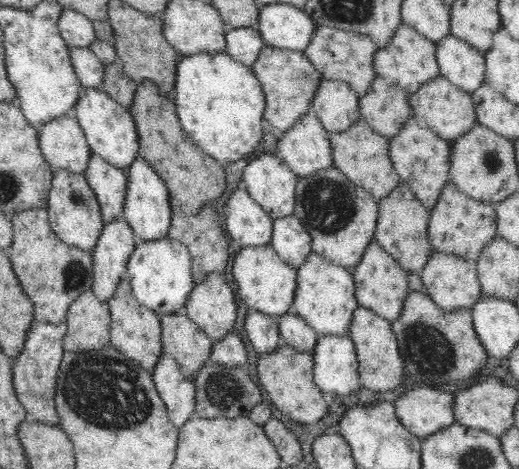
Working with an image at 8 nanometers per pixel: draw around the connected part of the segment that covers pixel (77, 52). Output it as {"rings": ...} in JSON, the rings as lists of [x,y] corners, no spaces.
{"rings":[[[71,46],[68,48],[68,58],[83,88],[102,89],[104,64],[91,48]]]}

